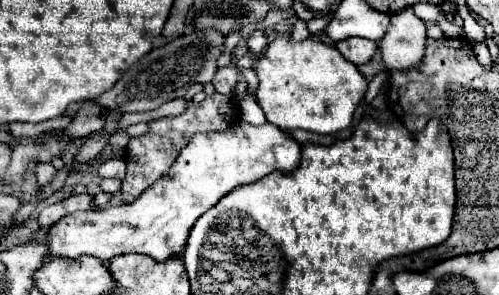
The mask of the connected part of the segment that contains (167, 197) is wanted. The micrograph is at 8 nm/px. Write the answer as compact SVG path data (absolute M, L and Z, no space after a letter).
M239 122L225 132L195 134L181 150L169 174L159 178L133 204L67 214L51 226L45 238L47 258L77 260L87 254L99 260L111 260L121 254L137 252L165 260L173 254L181 254L195 220L229 194L229 190L257 182L277 170L297 170L299 162L301 144L269 122L263 126Z

